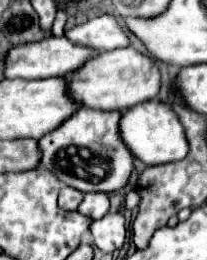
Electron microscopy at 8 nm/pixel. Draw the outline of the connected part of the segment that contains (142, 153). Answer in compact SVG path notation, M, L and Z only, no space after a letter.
M149 100L123 112L119 130L133 156L149 166L177 162L187 156L187 138L183 136L183 126L179 124L175 112L171 112L171 104L165 104L161 100Z

